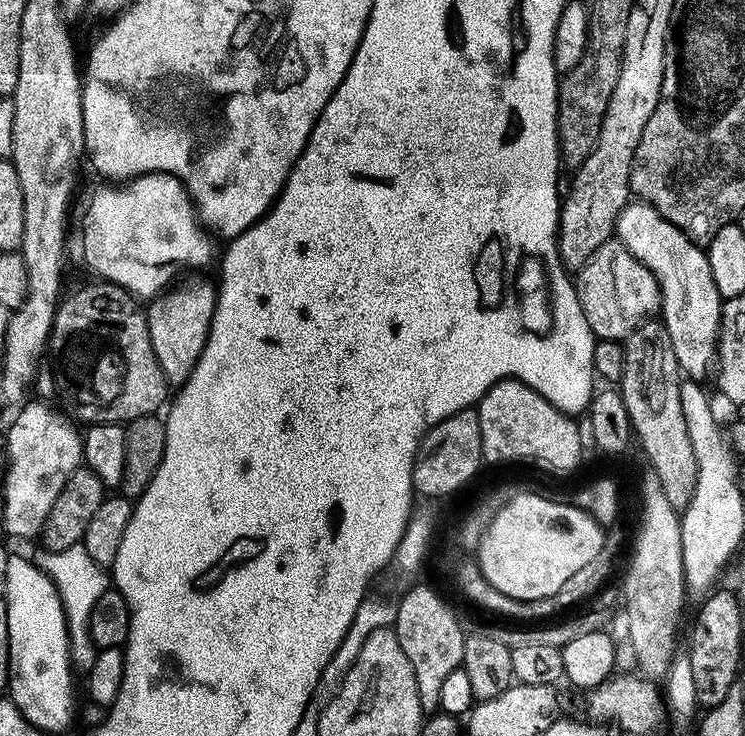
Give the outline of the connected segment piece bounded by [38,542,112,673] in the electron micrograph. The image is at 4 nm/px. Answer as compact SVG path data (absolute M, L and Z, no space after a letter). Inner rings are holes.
M82 542L60 551L48 550L38 557L38 563L41 570L56 583L56 589L61 592L66 588L66 592L68 592L68 601L64 603L64 611L69 625L69 635L75 641L72 646L72 656L75 660L75 667L81 668L83 673L87 673L93 668L96 661L97 649L90 640L78 643L76 640L85 639L88 636L89 618L92 617L93 608L97 604L98 598L111 589L111 577L101 565L96 564L90 558L90 554L87 553Z

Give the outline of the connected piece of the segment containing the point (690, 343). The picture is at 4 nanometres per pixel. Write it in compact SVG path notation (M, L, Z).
M629 202L620 211L616 220L615 235L623 242L638 262L651 270L660 286L660 308L664 329L670 334L674 354L681 369L691 379L700 382L708 372L708 363L713 363L714 349L720 333L723 297L714 285L713 274L708 265L705 249L689 240L686 233L678 230L658 210L643 202Z

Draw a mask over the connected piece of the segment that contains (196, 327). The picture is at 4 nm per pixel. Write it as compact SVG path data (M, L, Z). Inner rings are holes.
M184 280L169 292L161 291L151 297L147 305L148 329L158 366L162 366L169 385L179 386L194 370L198 358L208 341L212 315L216 309L217 285L208 280Z

